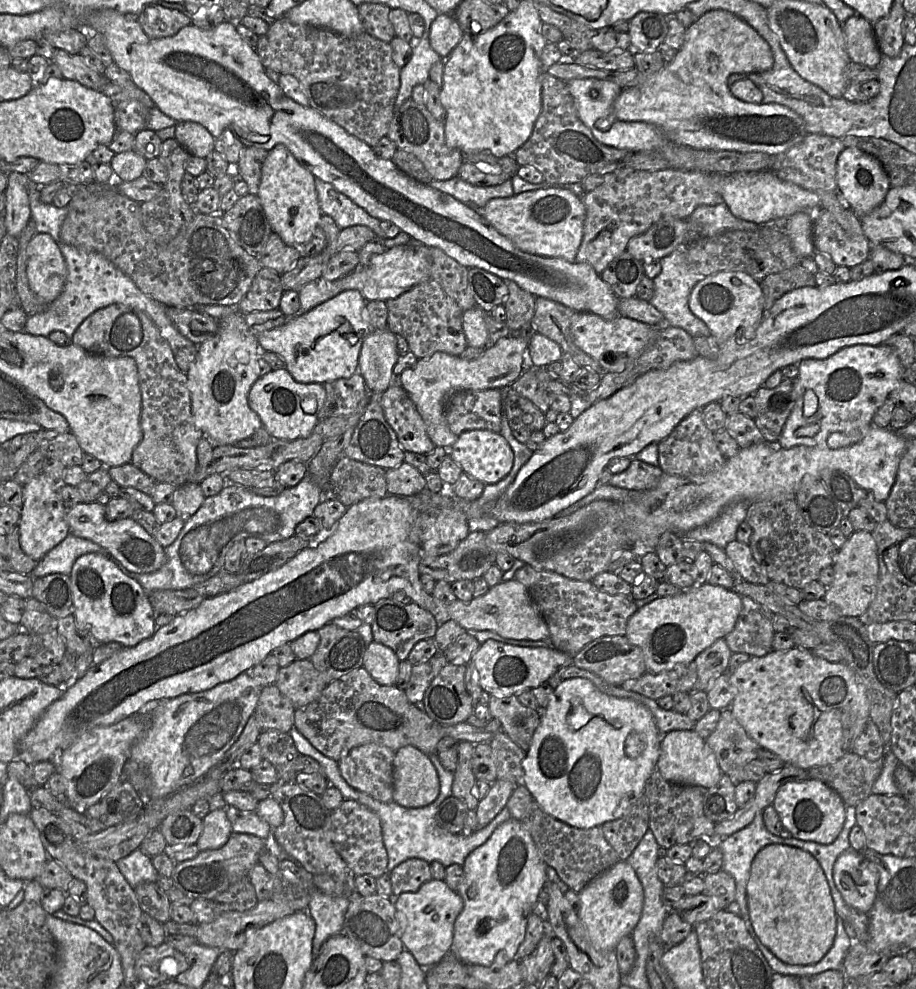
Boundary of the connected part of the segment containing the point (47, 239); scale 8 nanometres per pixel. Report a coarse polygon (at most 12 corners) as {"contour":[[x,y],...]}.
{"contour":[[48,233],[27,247],[30,289],[45,304],[62,293],[65,259]]}

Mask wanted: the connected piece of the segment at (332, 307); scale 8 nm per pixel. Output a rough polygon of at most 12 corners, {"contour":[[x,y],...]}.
{"contour":[[358,290],[260,333],[299,383],[358,372],[374,331]]}

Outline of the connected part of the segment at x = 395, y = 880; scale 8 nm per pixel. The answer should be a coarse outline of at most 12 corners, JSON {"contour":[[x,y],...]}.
{"contour":[[410,858],[390,871],[392,895],[433,879],[430,863]]}

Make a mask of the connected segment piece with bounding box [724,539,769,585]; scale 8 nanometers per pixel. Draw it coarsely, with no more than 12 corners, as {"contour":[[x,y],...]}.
{"contour":[[736,539],[724,550],[745,581],[769,582],[748,544]]}

